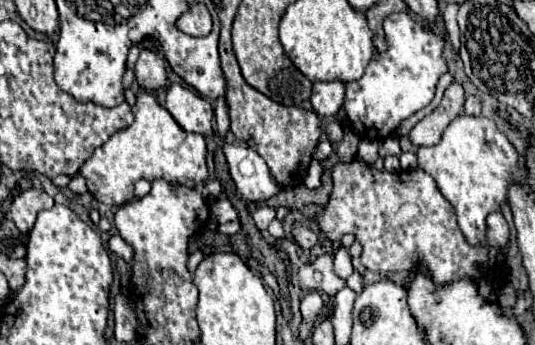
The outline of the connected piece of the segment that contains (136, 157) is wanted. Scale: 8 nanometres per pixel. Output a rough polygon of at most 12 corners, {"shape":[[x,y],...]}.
{"shape":[[153,94],[83,164],[103,204],[141,178],[205,184],[207,146]]}

